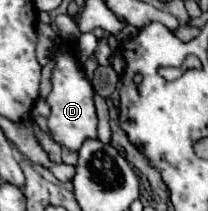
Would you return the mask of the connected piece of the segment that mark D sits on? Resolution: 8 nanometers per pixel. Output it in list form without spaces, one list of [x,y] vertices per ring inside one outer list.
[[[61,44],[55,48],[57,52],[57,66],[53,70],[53,90],[47,96],[51,114],[49,114],[49,132],[51,136],[61,144],[71,150],[79,150],[85,138],[95,138],[97,136],[97,116],[95,116],[95,106],[93,106],[93,86],[87,82],[83,76],[81,66],[77,64],[71,44]]]

